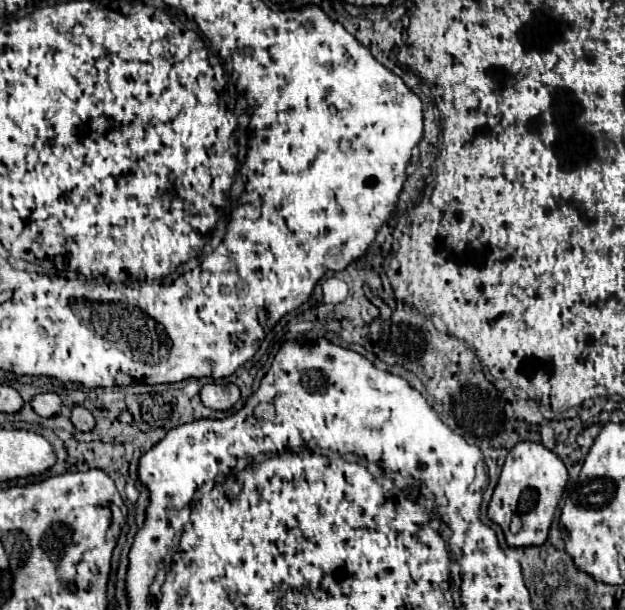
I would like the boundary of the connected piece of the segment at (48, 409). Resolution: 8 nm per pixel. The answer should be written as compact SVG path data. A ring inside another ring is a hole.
M44 393L44 395L36 395L32 399L32 407L40 417L54 417L62 413L62 399L56 393Z

